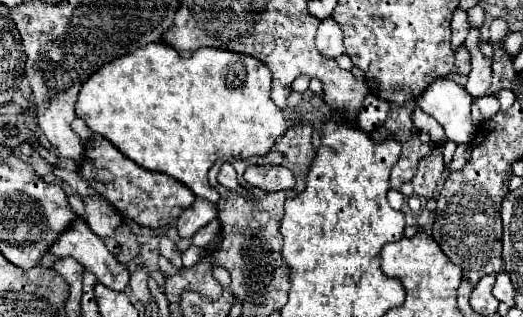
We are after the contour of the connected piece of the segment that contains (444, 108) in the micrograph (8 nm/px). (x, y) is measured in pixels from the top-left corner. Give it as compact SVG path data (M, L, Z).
M441 79L431 83L423 95L417 99L417 105L435 117L447 135L447 141L471 143L475 127L471 123L471 103L473 97L451 79Z

